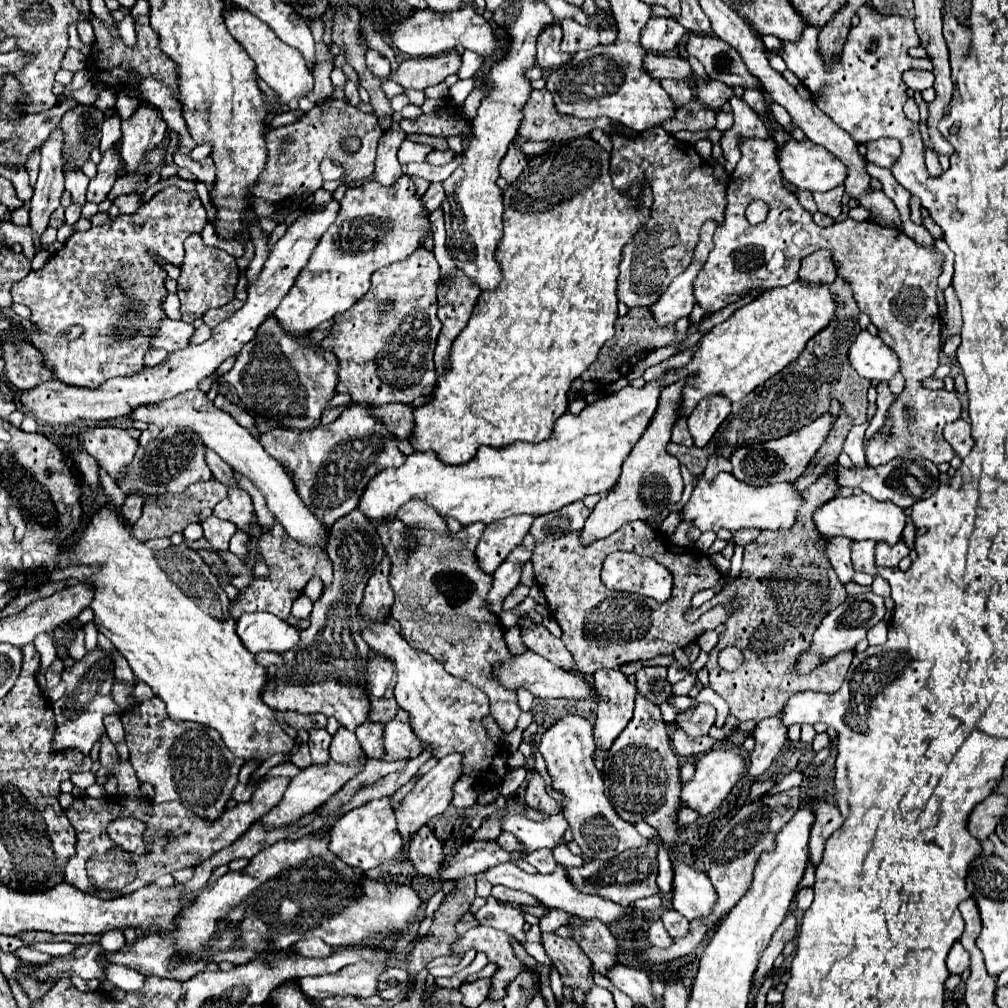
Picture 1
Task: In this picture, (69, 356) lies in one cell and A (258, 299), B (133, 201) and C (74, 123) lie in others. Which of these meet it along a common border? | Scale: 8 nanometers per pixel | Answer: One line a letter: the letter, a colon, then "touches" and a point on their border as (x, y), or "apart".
A: touches (101, 384)
B: touches (131, 212)
C: apart

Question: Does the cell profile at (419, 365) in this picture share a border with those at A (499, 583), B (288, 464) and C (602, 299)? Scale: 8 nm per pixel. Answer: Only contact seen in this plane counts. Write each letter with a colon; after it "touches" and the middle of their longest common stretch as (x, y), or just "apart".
A: apart
B: touches (361, 403)
C: touches (434, 385)

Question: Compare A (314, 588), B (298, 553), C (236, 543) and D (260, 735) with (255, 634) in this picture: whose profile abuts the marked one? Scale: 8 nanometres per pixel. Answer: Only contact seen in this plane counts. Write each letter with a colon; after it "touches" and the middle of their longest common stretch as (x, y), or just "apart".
A: apart
B: touches (263, 611)
C: apart
D: touches (241, 640)

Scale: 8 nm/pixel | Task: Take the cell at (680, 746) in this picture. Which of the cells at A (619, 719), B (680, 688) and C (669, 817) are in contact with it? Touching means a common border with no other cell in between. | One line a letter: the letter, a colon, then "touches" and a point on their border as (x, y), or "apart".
A: apart
B: apart
C: touches (673, 750)

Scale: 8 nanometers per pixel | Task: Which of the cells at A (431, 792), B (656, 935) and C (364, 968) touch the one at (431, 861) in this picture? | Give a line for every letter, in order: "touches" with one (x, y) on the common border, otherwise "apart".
A: touches (412, 839)
B: apart
C: apart

